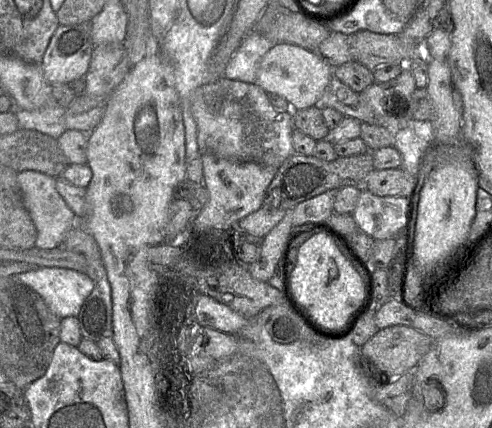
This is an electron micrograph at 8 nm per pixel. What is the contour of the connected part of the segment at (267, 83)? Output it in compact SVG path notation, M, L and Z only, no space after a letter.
M275 44L260 60L255 84L266 93L284 97L292 110L301 110L315 106L324 89L332 78L333 68L316 51L295 44Z

